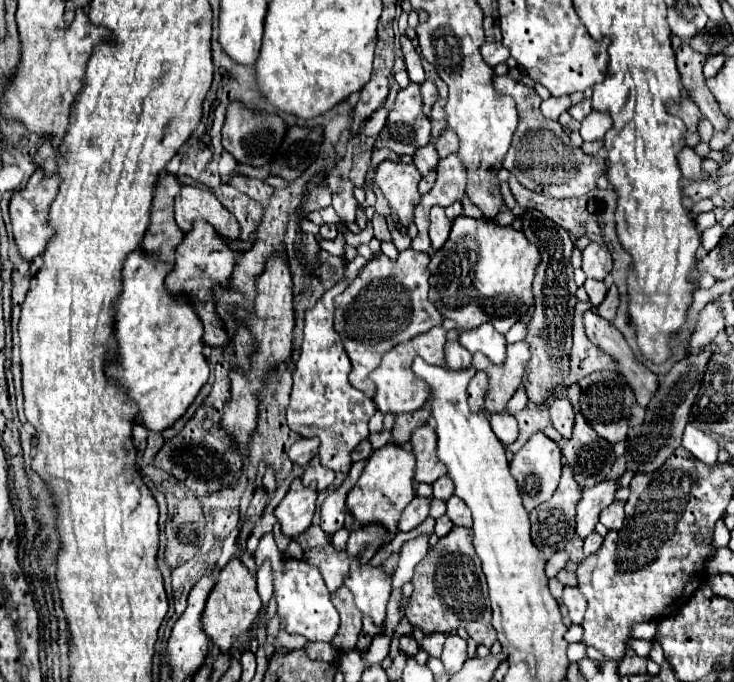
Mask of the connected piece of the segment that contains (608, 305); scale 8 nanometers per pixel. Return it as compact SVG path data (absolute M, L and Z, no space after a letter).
M612 285L612 287L608 289L608 293L606 293L606 299L604 299L604 301L600 303L600 307L596 309L596 313L598 313L600 317L612 321L614 315L616 315L616 309L618 309L618 289L616 289L616 285Z

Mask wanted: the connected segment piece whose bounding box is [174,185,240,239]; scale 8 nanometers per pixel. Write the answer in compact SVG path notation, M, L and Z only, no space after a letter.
M182 185L180 195L174 201L174 216L184 233L192 229L194 219L208 221L220 237L238 239L240 233L234 215L216 199L216 195L194 185Z

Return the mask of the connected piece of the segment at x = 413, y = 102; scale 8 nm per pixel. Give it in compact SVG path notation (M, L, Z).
M410 83L406 89L400 89L394 109L388 113L386 127L380 131L376 149L392 149L398 155L414 155L418 147L424 147L430 143L430 119L422 113L422 97L416 83Z

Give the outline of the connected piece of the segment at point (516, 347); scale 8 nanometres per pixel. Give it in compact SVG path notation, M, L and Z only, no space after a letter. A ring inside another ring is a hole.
M518 341L514 345L507 345L507 356L504 365L492 365L484 355L476 353L472 357L472 369L484 371L490 379L490 389L484 399L486 413L502 413L506 403L512 399L516 387L522 381L524 363L530 359L530 351L526 341Z

